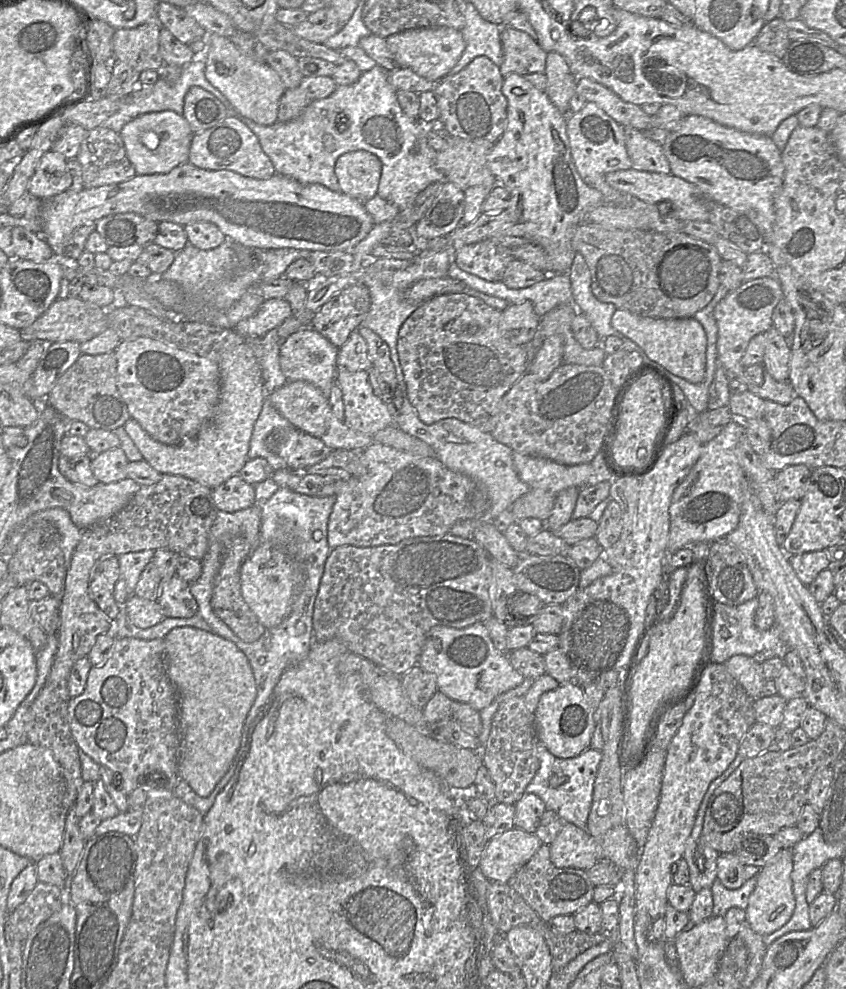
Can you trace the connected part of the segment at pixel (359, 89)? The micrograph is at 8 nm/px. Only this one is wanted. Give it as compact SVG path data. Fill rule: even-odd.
M382 66L362 72L357 82L347 86L337 86L327 98L313 101L297 118L272 125L260 125L239 117L257 136L265 154L275 167L276 174L282 174L304 184L321 184L331 191L341 192L334 167L338 158L348 152L363 150L377 156L382 163L382 173L378 186L378 195L395 204L400 211L411 206L417 196L429 185L445 180L436 167L437 152L427 142L423 123L409 118L401 109L397 100L397 91L388 81L388 70ZM330 135L334 138L336 149L329 152L325 149L323 138Z

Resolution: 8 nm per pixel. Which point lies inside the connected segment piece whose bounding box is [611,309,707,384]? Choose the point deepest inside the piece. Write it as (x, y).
(679, 345)

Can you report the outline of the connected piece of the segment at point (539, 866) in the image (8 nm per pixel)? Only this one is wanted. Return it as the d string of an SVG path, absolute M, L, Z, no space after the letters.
M542 844L533 857L523 865L507 884L547 923L559 915L574 915L593 900L595 886L586 871L576 868L558 868L550 859L550 847Z

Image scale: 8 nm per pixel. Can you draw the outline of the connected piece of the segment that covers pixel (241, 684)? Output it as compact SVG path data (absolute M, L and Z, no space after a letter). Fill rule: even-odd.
M177 627L164 638L167 675L178 696L178 773L201 797L207 797L236 758L243 725L256 698L254 675L246 655L228 639L193 627Z

